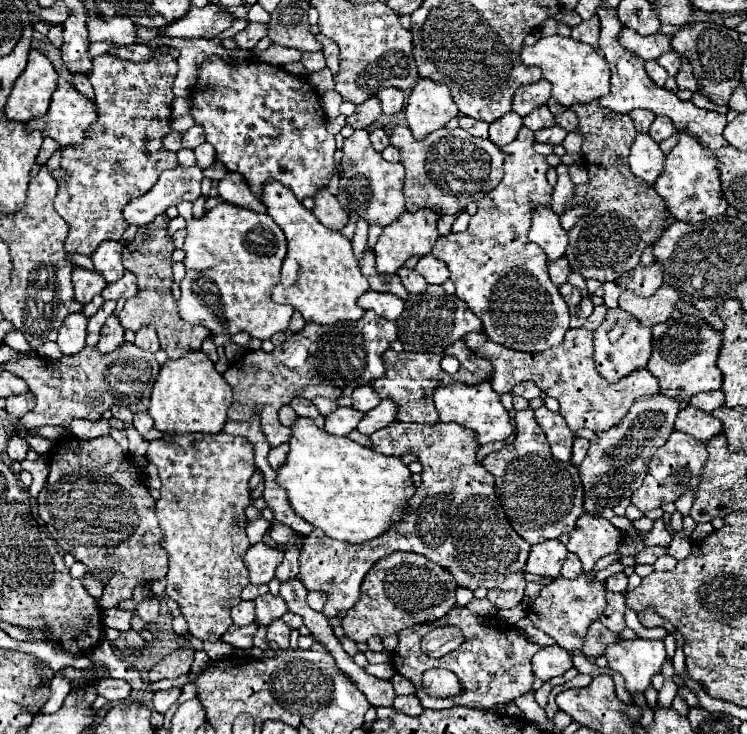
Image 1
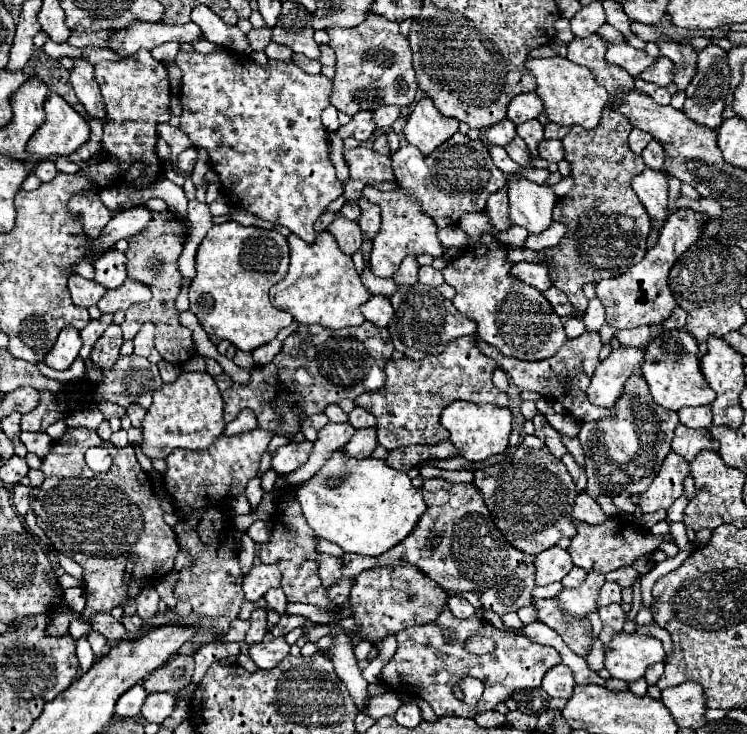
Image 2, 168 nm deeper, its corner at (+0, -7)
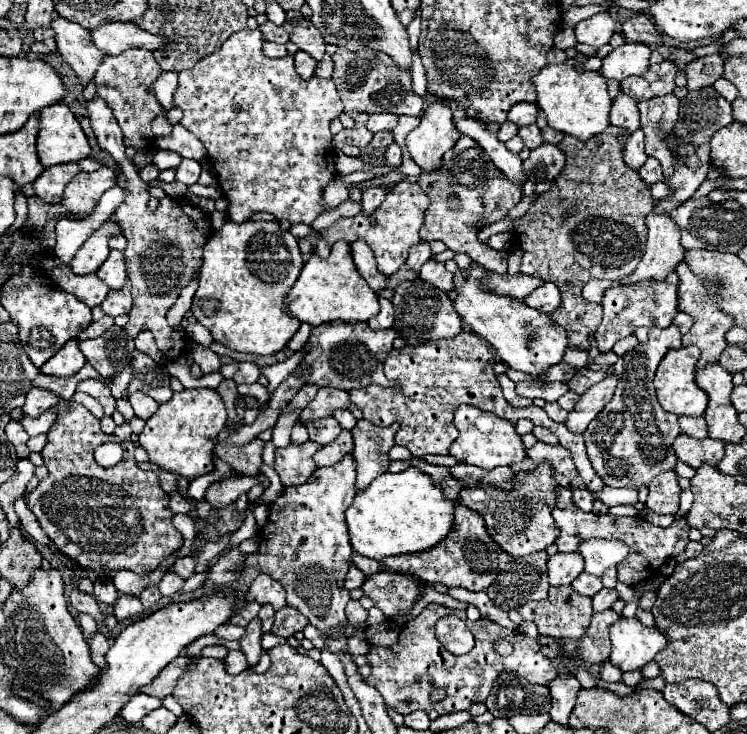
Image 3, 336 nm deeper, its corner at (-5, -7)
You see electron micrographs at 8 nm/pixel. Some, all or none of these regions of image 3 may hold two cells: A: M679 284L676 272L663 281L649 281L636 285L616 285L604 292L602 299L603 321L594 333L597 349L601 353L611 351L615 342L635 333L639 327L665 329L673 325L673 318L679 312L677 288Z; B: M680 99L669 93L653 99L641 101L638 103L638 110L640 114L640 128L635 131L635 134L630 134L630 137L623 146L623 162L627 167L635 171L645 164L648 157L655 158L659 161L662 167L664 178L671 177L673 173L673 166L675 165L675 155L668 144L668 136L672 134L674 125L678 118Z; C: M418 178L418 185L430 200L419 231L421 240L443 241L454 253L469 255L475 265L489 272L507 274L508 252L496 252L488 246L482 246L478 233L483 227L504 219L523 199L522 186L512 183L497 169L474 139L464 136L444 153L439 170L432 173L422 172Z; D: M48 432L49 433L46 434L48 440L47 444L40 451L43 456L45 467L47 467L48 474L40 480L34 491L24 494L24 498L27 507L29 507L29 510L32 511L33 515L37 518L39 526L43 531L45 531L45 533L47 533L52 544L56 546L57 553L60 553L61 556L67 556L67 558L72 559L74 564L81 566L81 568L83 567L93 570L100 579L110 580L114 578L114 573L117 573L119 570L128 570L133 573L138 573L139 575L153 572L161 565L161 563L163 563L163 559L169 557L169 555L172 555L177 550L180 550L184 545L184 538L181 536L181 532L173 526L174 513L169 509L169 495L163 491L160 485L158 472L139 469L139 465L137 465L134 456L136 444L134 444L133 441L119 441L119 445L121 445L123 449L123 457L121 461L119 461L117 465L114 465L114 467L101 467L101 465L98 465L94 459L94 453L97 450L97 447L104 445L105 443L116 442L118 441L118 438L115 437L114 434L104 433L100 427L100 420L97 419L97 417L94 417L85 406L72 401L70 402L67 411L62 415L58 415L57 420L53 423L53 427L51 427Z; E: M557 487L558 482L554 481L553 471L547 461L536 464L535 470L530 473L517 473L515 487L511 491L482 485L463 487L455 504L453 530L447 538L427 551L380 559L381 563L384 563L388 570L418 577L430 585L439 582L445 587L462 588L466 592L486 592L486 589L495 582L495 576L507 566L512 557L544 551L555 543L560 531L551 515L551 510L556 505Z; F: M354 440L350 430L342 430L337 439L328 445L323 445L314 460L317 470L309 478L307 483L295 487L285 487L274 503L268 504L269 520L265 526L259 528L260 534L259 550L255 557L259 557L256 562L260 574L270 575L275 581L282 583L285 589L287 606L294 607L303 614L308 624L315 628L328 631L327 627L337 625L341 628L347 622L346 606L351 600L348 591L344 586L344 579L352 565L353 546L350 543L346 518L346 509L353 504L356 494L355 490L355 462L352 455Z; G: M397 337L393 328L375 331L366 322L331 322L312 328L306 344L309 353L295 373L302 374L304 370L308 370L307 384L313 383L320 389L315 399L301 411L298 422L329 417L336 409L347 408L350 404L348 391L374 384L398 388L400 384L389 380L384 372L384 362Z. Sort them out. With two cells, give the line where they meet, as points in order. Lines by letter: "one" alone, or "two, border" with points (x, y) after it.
A: one
B: two, border (640, 127), (643, 133), (643, 150), (648, 156)
C: one
D: one
E: two, border (456, 502), (458, 501), (476, 511), (482, 517), (486, 532), (503, 550), (512, 556)
F: two, border (351, 455), (346, 454), (331, 466), (318, 468)
G: two, border (319, 387), (333, 386), (347, 391)

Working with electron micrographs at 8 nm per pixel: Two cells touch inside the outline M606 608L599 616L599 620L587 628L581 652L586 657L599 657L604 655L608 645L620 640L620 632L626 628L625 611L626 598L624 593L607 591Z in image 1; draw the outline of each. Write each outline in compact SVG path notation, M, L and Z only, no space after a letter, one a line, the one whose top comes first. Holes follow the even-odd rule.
M607 591L605 598L607 604L599 616L599 622L602 622L608 630L614 632L614 635L620 635L620 632L626 628L626 624L624 623L624 610L626 610L627 606L625 594Z
M596 620L587 628L581 652L586 657L599 657L604 655L608 645L620 639L620 635L614 635L614 632Z

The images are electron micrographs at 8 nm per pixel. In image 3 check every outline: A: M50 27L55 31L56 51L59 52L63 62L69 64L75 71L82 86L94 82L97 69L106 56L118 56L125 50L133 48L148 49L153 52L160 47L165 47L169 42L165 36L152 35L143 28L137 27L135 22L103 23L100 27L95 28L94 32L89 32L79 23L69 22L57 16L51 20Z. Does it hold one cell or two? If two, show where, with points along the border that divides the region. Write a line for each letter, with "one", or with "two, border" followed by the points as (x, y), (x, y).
A: two, border (91, 32), (92, 40), (106, 55)

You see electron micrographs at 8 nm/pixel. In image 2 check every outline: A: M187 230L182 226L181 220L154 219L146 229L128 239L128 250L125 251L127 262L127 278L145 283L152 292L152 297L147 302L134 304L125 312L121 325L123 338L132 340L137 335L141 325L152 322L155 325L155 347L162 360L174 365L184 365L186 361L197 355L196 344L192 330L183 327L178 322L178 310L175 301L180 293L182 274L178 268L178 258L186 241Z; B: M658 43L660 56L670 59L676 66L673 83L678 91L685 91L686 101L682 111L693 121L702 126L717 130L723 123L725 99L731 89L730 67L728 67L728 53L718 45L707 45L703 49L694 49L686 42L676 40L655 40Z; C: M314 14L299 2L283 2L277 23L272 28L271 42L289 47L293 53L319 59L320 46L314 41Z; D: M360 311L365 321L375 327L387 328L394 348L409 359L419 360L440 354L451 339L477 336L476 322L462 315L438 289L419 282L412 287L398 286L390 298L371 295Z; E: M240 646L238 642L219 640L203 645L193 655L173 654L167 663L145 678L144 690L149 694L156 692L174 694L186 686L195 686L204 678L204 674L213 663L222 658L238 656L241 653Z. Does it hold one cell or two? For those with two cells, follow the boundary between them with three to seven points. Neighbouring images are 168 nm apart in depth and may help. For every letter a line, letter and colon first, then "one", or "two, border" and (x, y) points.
A: one
B: two, border (697, 50), (695, 72), (685, 90)
C: one
D: two, border (390, 298), (393, 317), (387, 323), (387, 327)
E: two, border (193, 655), (193, 670), (192, 684)

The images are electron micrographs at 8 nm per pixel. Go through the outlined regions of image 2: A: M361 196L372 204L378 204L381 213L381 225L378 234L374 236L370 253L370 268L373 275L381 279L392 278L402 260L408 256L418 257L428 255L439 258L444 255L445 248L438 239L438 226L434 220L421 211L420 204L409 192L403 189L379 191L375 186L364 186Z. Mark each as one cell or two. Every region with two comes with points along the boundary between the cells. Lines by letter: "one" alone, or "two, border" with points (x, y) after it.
A: one

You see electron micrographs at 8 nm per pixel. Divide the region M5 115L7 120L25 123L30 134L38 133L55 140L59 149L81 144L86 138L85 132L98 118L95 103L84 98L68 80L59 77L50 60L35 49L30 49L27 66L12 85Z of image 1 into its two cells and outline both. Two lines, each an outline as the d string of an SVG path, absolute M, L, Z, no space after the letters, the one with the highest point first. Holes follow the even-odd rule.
M30 49L27 66L12 85L5 104L7 120L28 123L48 113L58 71L39 50Z
M59 77L50 99L48 113L41 118L33 118L28 123L25 123L25 126L30 134L38 133L45 138L55 140L59 149L64 149L75 146L75 144L81 144L86 138L85 132L90 129L91 124L94 124L97 118L98 114L95 103L84 98L68 80Z

